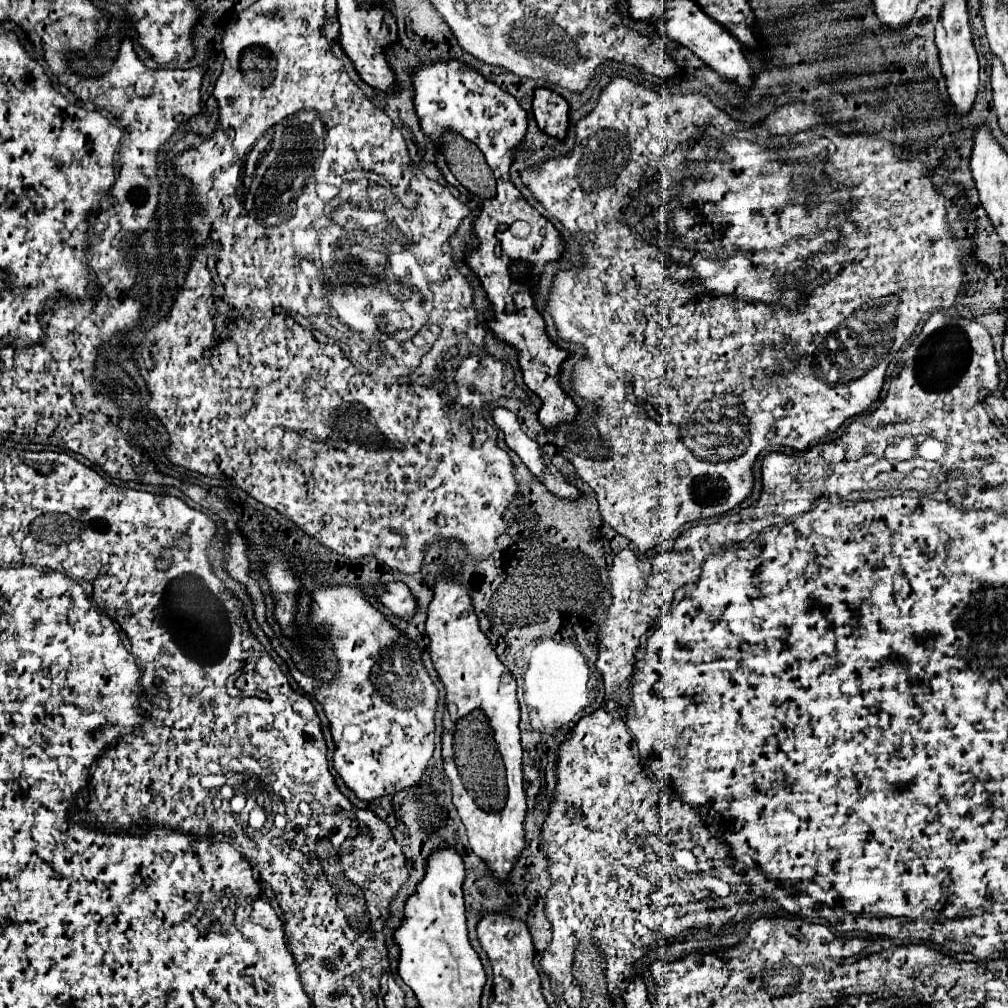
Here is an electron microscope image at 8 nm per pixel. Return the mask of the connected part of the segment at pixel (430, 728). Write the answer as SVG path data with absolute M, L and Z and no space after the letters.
M316 584L316 590L312 594L312 614L310 614L310 624L318 630L318 632L326 632L334 644L334 652L338 656L338 674L334 678L334 682L328 686L328 708L324 708L324 712L328 714L328 722L330 722L330 728L332 728L332 738L336 742L336 750L334 750L334 770L340 774L340 778L344 780L344 784L364 802L372 802L374 798L380 798L380 796L386 796L386 794L394 794L394 792L400 792L404 788L410 788L414 784L418 784L428 760L432 758L432 752L434 752L434 710L436 710L436 702L438 702L438 690L436 686L432 684L424 664L422 664L422 658L420 658L420 650L418 646L404 638L402 632L398 632L372 604L366 602L366 596L360 588L356 586L326 586L326 584Z

